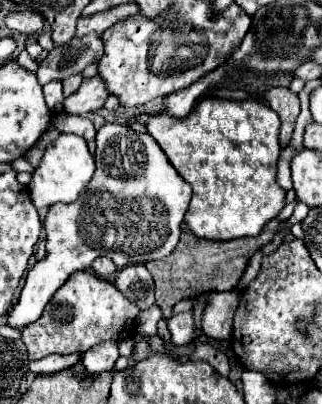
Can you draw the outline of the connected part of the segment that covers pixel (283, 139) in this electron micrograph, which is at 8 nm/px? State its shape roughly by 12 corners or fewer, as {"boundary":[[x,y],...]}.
{"boundary":[[271,88],[263,100],[281,118],[279,144],[287,148],[299,98],[287,88]]}

